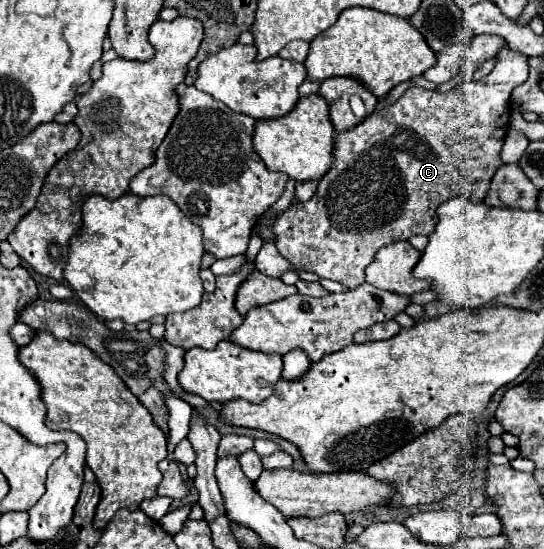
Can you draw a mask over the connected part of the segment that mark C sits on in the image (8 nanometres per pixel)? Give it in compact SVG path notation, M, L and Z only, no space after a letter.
M502 49L498 53L498 61L496 61L492 73L488 73L484 79L462 83L462 85L454 87L454 91L448 91L448 93L428 91L424 87L412 87L400 99L396 99L392 105L388 105L386 109L374 109L362 123L358 123L356 127L352 127L348 131L338 133L336 139L334 139L334 143L336 143L336 147L334 147L336 161L332 165L332 169L318 181L318 189L316 189L314 197L308 203L300 203L296 207L290 207L288 211L284 211L276 219L274 231L276 231L276 247L278 247L280 255L286 257L296 269L312 271L318 277L326 277L326 279L342 283L346 289L356 289L358 285L364 283L364 269L372 263L378 249L382 249L382 247L386 247L390 243L396 243L396 241L408 241L414 235L430 235L434 231L434 227L436 227L436 221L438 221L436 219L436 209L444 201L448 201L452 197L458 197L458 195L466 195L474 203L484 201L486 195L488 195L490 181L492 181L496 169L502 165L500 151L502 151L504 137L506 137L508 127L510 127L510 93L512 93L514 87L522 85L526 79L528 79L528 57L520 57L520 53L512 53L512 49Z

